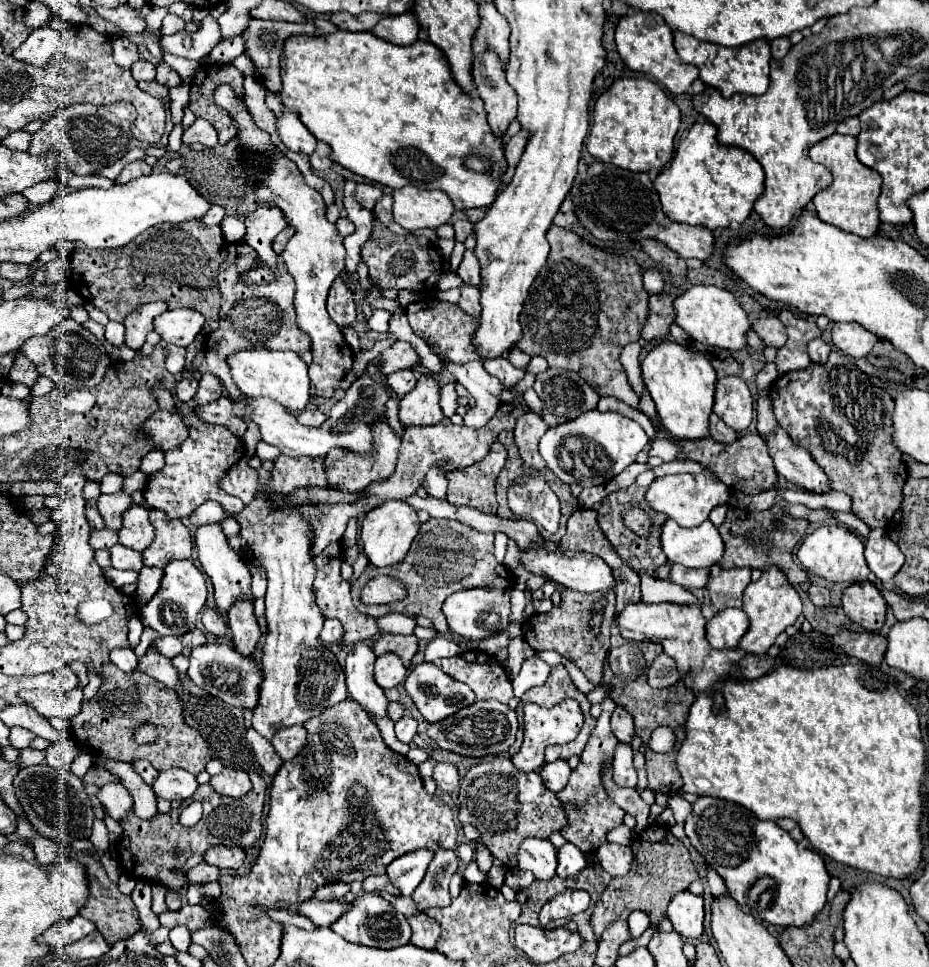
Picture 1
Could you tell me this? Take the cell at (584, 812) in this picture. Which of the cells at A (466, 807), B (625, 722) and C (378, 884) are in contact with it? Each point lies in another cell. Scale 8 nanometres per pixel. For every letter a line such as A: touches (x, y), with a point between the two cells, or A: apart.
A: touches (564, 811)
B: touches (610, 717)
C: apart

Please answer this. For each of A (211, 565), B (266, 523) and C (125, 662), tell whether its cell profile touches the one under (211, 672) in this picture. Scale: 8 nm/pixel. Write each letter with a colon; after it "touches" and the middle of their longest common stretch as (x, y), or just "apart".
A: apart
B: touches (258, 688)
C: apart

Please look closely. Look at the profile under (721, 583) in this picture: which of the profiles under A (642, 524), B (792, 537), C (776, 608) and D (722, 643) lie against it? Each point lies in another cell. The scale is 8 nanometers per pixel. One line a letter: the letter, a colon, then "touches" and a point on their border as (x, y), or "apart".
A: apart
B: touches (733, 567)
C: touches (743, 591)
D: touches (729, 607)

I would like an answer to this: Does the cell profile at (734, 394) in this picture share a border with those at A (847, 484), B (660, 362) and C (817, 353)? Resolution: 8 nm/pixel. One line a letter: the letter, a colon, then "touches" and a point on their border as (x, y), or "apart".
A: apart
B: touches (714, 395)
C: apart

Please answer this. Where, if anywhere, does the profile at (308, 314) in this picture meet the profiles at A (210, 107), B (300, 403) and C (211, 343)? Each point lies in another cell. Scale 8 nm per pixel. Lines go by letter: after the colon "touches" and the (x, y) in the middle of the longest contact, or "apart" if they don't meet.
A: touches (223, 107)
B: touches (310, 385)
C: touches (295, 311)

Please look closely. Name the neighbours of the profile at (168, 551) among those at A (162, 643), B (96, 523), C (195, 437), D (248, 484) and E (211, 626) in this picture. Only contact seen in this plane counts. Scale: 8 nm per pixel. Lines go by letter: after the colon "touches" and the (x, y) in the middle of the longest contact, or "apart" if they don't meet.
A: apart
B: apart
C: touches (165, 512)
D: apart
E: apart

